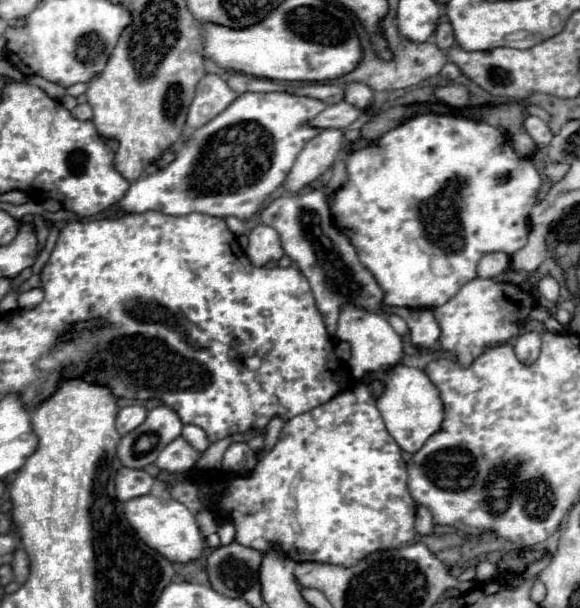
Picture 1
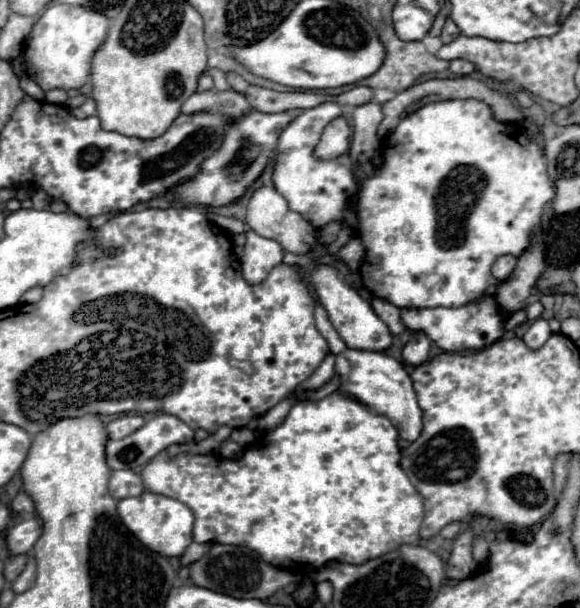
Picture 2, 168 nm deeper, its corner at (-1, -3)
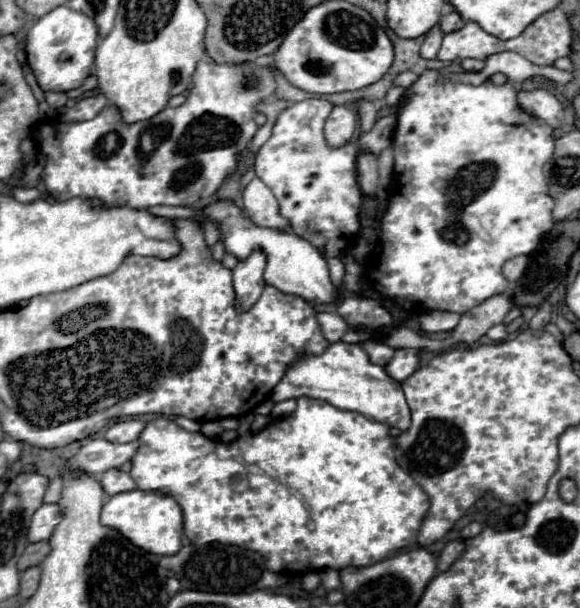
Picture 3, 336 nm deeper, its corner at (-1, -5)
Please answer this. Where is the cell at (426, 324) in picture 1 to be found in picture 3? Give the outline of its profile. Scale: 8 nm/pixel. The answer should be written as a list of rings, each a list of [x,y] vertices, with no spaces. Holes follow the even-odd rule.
[[[409,348],[409,350],[395,350],[395,356],[387,364],[387,372],[391,378],[403,382],[411,372],[419,368],[419,350]]]

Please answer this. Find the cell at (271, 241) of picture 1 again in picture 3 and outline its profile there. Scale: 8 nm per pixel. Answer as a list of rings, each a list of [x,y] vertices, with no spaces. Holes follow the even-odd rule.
[[[261,248],[253,250],[249,258],[241,260],[233,268],[233,286],[237,292],[237,310],[251,308],[265,288],[263,270],[267,264],[267,256]]]

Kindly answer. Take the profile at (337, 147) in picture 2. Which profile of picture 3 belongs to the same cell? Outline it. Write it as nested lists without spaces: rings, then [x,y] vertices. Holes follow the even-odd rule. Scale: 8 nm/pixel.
[[[335,106],[325,122],[325,138],[331,148],[345,146],[355,132],[355,112],[347,106]]]

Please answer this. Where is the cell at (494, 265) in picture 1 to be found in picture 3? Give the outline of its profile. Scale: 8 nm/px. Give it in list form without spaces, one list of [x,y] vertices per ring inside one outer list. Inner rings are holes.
[[[515,256],[511,260],[505,262],[503,266],[503,276],[509,280],[509,282],[517,282],[519,276],[525,272],[527,268],[527,256]]]

